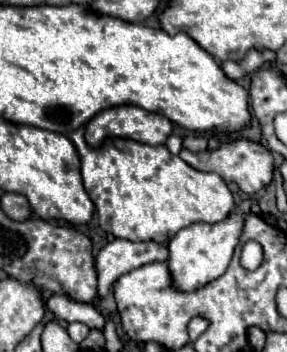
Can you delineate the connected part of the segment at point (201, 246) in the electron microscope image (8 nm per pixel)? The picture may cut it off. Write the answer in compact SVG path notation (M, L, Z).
M244 200L238 204L238 208L224 220L218 224L192 224L184 230L180 230L170 242L168 242L168 270L170 270L170 278L172 278L172 286L180 292L194 292L202 286L206 286L208 282L220 278L232 258L232 252L238 244L240 238L240 230L244 226L244 214L250 212L250 200Z

